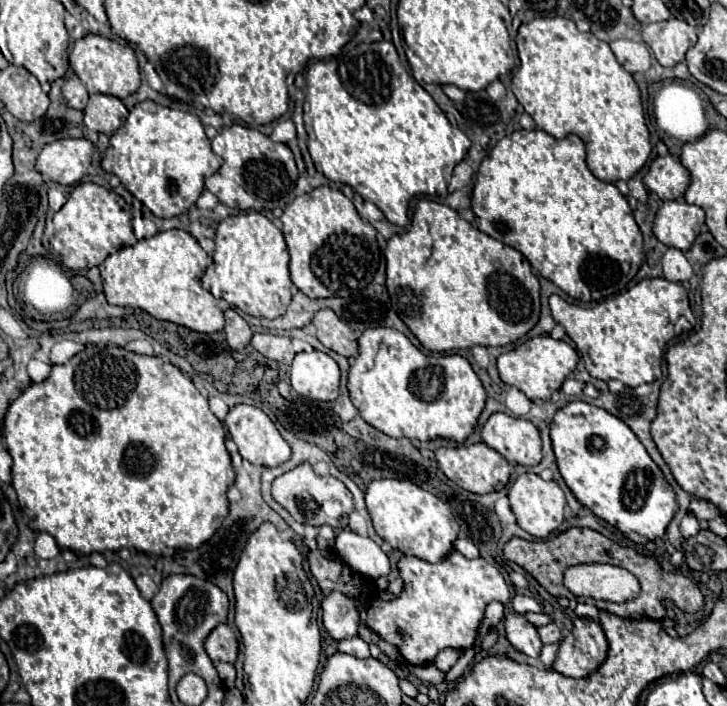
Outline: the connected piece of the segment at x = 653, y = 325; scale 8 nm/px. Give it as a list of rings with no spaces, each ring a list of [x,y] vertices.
[[[664,277],[642,279],[634,287],[593,307],[578,307],[552,295],[550,309],[554,321],[560,323],[576,343],[592,377],[602,381],[618,379],[628,387],[654,383],[662,375],[662,353],[668,341],[691,332],[696,324],[686,289]]]

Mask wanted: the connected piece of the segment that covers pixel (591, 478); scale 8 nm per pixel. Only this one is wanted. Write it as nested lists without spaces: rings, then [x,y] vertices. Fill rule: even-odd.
[[[576,399],[556,411],[550,437],[564,483],[584,507],[618,527],[634,543],[646,545],[664,537],[678,509],[676,493],[624,421]]]

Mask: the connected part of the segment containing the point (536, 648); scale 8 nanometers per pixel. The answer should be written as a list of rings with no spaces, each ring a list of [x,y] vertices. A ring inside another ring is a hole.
[[[510,613],[504,621],[506,637],[512,643],[512,647],[528,657],[538,657],[542,649],[542,641],[538,637],[538,631],[534,625],[530,625],[522,615]]]

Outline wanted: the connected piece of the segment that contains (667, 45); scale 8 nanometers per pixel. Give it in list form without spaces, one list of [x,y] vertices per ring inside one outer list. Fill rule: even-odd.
[[[670,13],[668,21],[646,25],[642,29],[642,39],[654,51],[662,67],[674,67],[684,61],[686,51],[696,43],[696,31]]]

